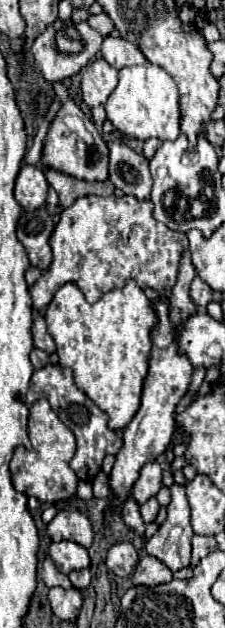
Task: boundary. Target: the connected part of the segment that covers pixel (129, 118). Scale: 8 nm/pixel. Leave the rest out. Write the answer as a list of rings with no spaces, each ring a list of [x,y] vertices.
[[[144,63],[138,67],[120,69],[118,87],[106,101],[106,115],[112,125],[126,137],[134,139],[168,139],[174,141],[180,135],[180,107],[178,87],[174,79],[158,65]]]

